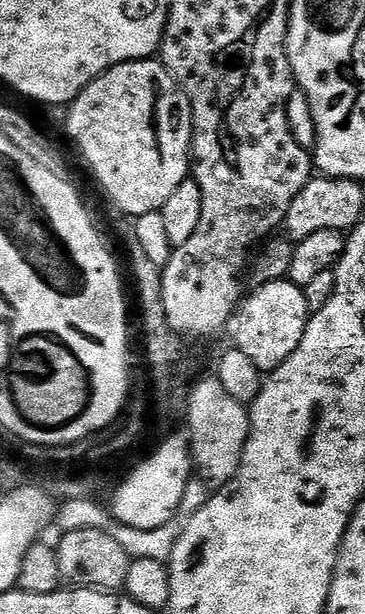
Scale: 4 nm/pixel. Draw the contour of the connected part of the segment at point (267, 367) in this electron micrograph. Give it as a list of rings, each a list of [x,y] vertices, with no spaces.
[[[276,279],[260,285],[252,294],[241,300],[230,321],[230,331],[235,348],[241,349],[260,369],[261,374],[273,373],[302,343],[302,335],[308,326],[310,310],[303,288],[290,279]]]

